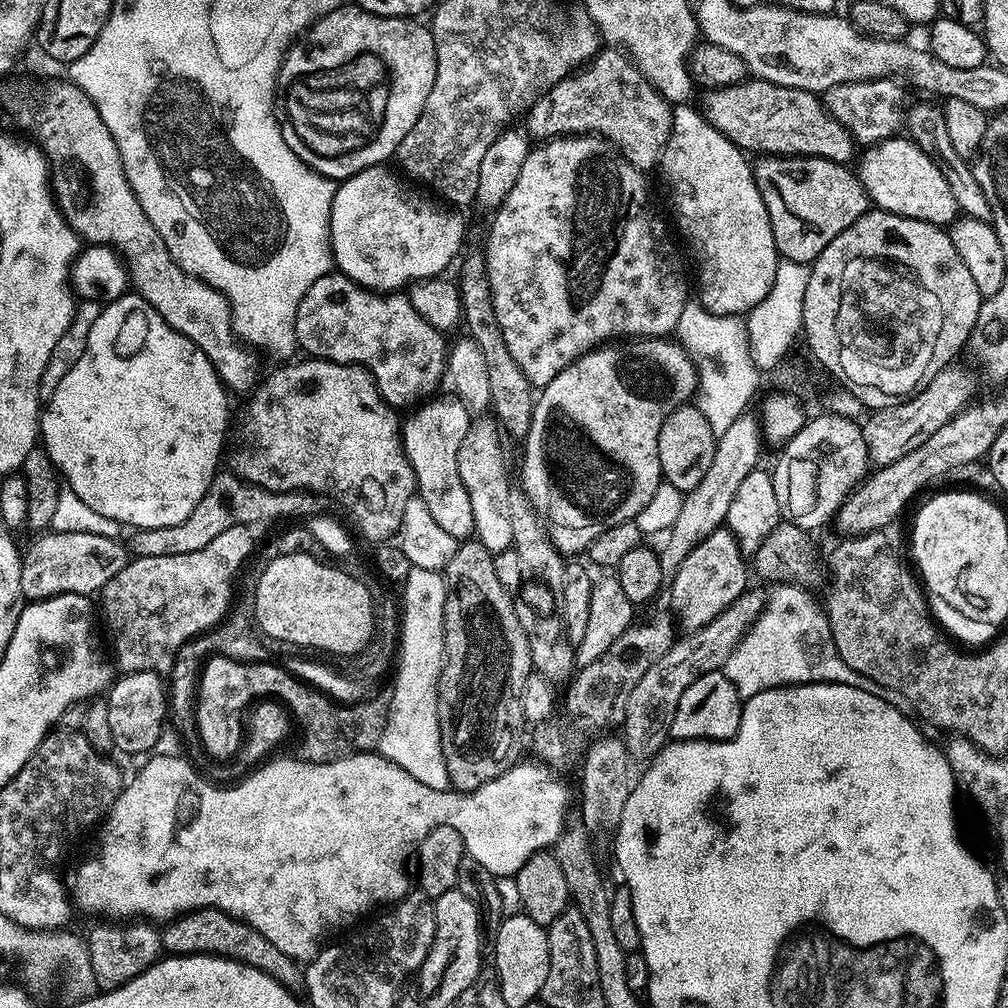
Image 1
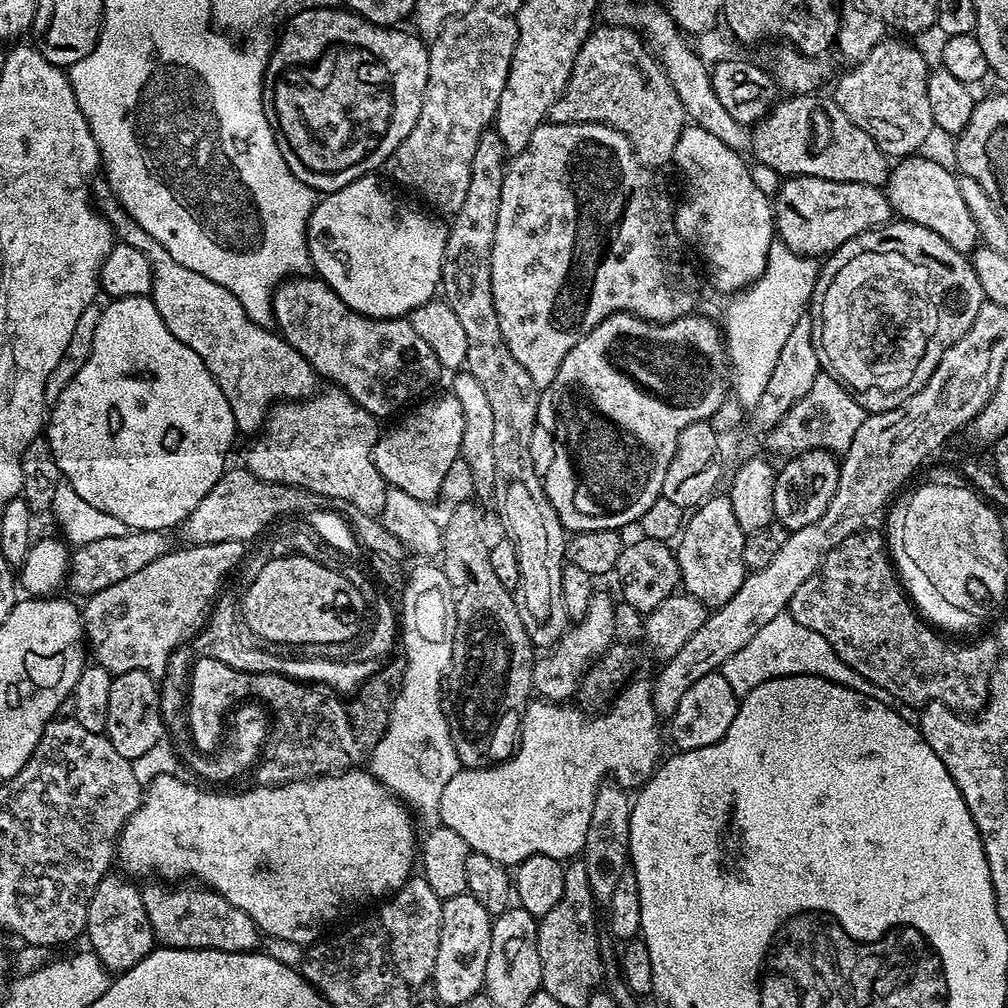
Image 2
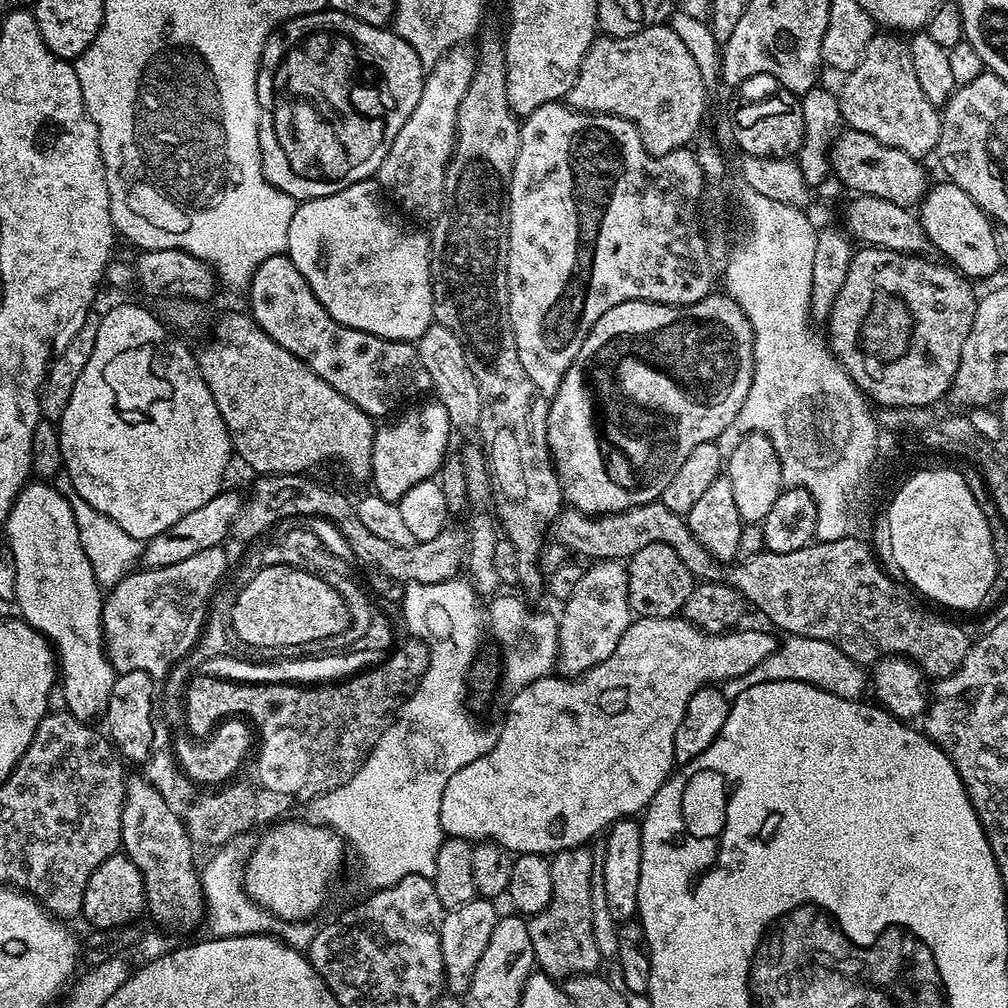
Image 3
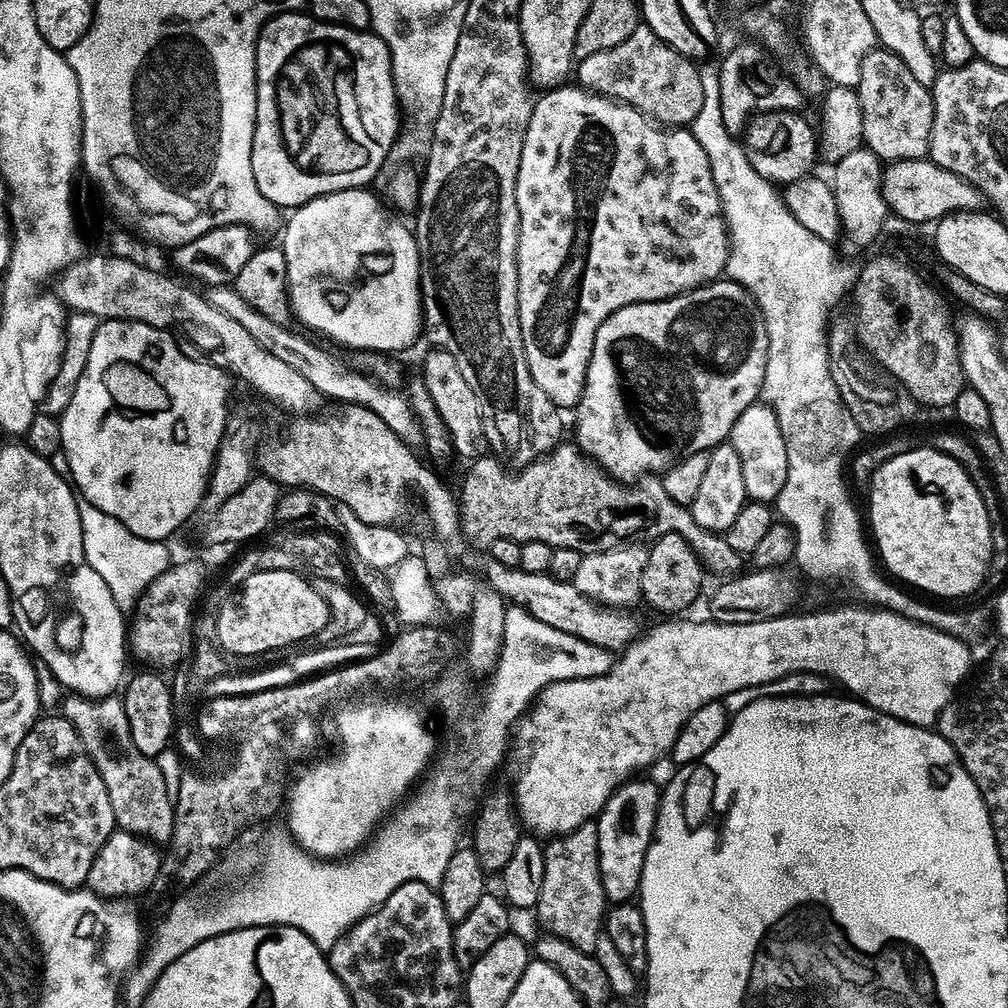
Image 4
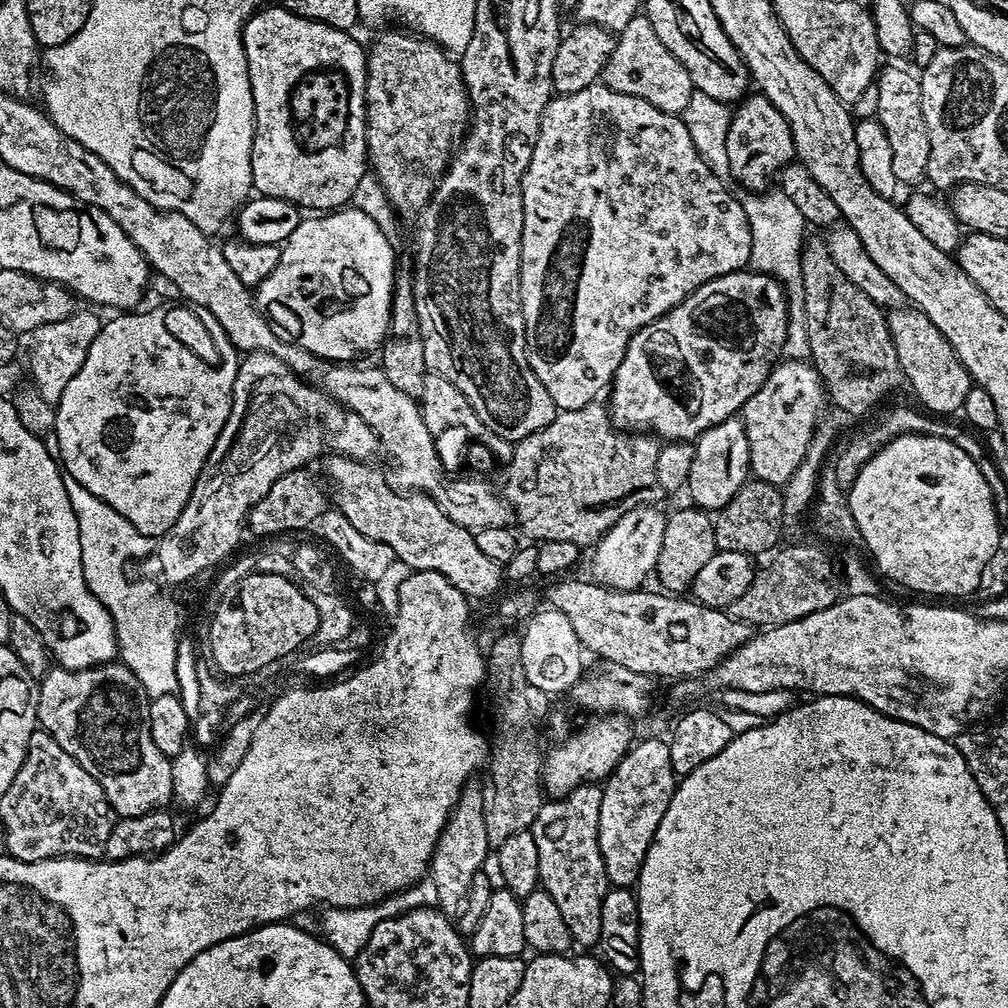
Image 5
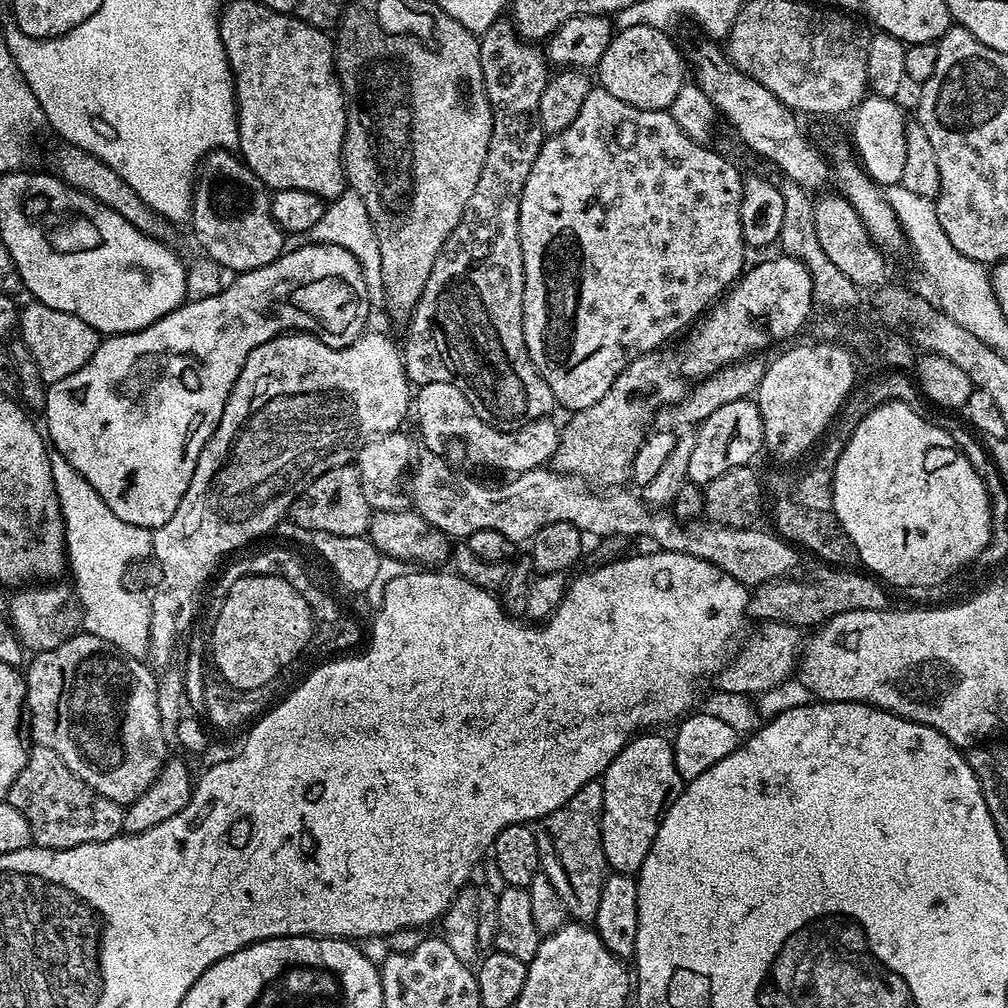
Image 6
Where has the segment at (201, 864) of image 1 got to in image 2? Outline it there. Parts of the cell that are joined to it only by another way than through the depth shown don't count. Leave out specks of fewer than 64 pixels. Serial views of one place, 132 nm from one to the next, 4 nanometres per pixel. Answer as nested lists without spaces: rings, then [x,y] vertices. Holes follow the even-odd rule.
[[[647,679],[635,680],[620,689],[614,703],[603,714],[589,714],[568,702],[533,699],[524,710],[515,756],[491,768],[464,768],[456,772],[446,782],[446,790],[442,790],[439,823],[454,830],[471,851],[484,852],[486,858],[494,858],[494,862],[505,866],[521,864],[531,856],[549,856],[561,862],[579,857],[584,850],[586,826],[590,826],[596,792],[608,778],[604,776],[616,772],[615,783],[632,790],[643,785],[662,760],[651,683]],[[340,770],[335,774],[320,774],[317,780],[307,778],[305,780],[290,780],[284,784],[271,786],[253,786],[249,792],[203,792],[184,780],[179,780],[176,774],[155,776],[152,783],[147,785],[143,793],[140,808],[130,814],[130,818],[124,824],[120,832],[120,838],[116,842],[116,860],[125,868],[123,871],[129,877],[148,876],[144,878],[160,878],[165,876],[168,882],[176,882],[179,876],[193,876],[193,881],[199,882],[203,887],[211,888],[226,902],[238,906],[260,929],[265,937],[273,936],[286,942],[294,942],[297,946],[311,946],[321,939],[324,924],[336,920],[343,908],[352,908],[355,904],[364,904],[367,900],[376,900],[379,896],[391,897],[413,875],[414,865],[418,860],[418,836],[416,840],[416,828],[412,825],[411,811],[406,810],[403,800],[394,792],[389,792],[375,776],[364,776],[360,770]]]

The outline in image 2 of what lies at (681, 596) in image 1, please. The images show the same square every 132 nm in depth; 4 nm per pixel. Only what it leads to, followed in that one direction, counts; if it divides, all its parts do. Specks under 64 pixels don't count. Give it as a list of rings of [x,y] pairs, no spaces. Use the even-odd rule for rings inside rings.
[[[713,494],[687,517],[675,545],[676,561],[680,567],[680,582],[685,593],[698,599],[709,610],[721,608],[742,586],[744,566],[744,537],[746,533],[734,518],[734,506],[727,495]]]

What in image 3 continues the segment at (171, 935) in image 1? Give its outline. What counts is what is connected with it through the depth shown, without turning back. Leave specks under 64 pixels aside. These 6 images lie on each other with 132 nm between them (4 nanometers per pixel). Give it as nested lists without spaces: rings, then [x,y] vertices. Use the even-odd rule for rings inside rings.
[[[129,775],[124,785],[122,830],[120,842],[123,855],[138,866],[144,883],[147,911],[157,920],[159,927],[192,928],[206,920],[204,887],[200,885],[198,864],[192,861],[193,837],[184,829],[185,821],[172,809],[173,805],[145,779],[143,775]]]

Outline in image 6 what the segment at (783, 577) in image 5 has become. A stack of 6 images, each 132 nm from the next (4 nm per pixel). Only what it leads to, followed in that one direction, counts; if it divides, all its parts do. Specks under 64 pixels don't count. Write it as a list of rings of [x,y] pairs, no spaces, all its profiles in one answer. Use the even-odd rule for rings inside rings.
[[[820,568],[816,580],[800,582],[792,580],[796,578],[781,578],[757,585],[749,595],[747,613],[760,619],[760,622],[778,621],[799,628],[814,628],[850,610],[889,607],[887,589],[875,577],[855,569]]]

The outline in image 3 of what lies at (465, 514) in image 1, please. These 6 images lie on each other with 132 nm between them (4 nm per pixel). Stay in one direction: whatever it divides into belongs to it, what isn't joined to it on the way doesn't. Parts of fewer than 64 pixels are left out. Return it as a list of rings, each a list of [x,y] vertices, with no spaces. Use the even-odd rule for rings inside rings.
[[[438,402],[431,403],[417,403],[412,406],[417,408],[409,407],[404,410],[409,412],[401,411],[392,418],[397,420],[389,419],[384,422],[389,424],[381,423],[377,427],[372,447],[370,477],[370,484],[376,487],[373,488],[375,495],[393,502],[399,501],[400,496],[406,494],[406,490],[418,486],[418,482],[433,479],[439,473],[444,457],[449,455],[448,439],[454,435],[454,429],[450,422],[450,414],[446,414],[446,406]]]

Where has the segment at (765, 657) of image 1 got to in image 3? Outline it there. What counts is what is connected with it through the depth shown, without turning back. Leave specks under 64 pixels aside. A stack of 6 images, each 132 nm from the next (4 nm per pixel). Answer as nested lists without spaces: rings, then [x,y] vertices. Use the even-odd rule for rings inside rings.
[[[785,635],[783,639],[777,643],[770,658],[758,662],[758,666],[754,666],[754,670],[736,676],[732,680],[723,681],[722,691],[729,702],[736,700],[738,694],[742,694],[742,690],[750,690],[750,686],[758,686],[775,680],[797,680],[798,682],[813,684],[827,692],[855,693],[852,692],[856,688],[855,680],[863,678],[865,669],[849,660],[847,656],[841,656],[838,646],[825,640],[806,638],[805,636]],[[840,672],[845,672],[845,681],[840,680]]]

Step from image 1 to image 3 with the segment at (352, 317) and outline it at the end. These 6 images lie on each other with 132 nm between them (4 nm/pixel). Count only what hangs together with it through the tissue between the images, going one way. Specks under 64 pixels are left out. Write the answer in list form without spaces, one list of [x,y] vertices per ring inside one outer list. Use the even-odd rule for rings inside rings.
[[[286,254],[266,258],[266,262],[262,262],[258,270],[254,270],[252,280],[246,289],[246,295],[248,295],[249,308],[247,311],[257,326],[270,338],[274,338],[278,346],[290,350],[290,354],[304,361],[310,370],[314,370],[314,374],[318,374],[318,378],[334,386],[338,394],[354,402],[354,406],[358,406],[360,411],[366,413],[367,416],[379,418],[385,415],[384,417],[387,417],[401,406],[420,398],[415,398],[415,396],[422,395],[424,391],[427,393],[431,389],[430,374],[426,374],[426,366],[422,366],[422,358],[418,354],[415,343],[378,338],[374,334],[366,334],[362,330],[354,330],[334,322],[334,318],[326,314],[322,302],[314,298],[306,278],[298,274],[294,262]]]

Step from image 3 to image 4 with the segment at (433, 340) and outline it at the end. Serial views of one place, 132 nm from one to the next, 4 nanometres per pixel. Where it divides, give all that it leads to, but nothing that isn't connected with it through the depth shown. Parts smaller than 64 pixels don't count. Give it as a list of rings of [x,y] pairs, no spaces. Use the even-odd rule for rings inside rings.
[[[433,347],[432,352],[424,356],[422,375],[426,382],[426,390],[430,390],[430,398],[434,398],[434,406],[438,406],[438,414],[442,414],[442,422],[446,422],[446,430],[452,435],[452,450],[457,457],[465,456],[465,461],[477,460],[480,456],[489,455],[488,439],[482,426],[478,398],[458,370],[458,362],[454,362],[454,354],[444,348]]]

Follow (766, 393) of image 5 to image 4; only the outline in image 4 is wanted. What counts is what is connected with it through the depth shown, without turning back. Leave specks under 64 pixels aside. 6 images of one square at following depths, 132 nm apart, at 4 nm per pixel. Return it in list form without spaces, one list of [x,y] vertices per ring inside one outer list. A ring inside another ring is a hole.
[[[763,402],[750,405],[738,422],[734,422],[730,442],[738,450],[738,459],[742,462],[742,482],[746,482],[746,494],[752,502],[775,502],[782,486],[786,486],[786,442],[778,426],[774,410]]]

